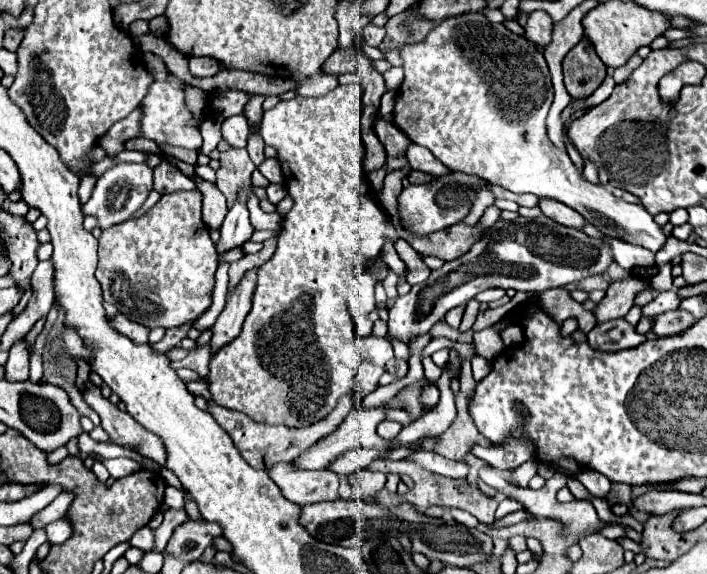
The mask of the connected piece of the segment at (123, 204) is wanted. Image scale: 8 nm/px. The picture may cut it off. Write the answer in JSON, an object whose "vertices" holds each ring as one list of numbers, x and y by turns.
{"vertices":[[129,162,113,164,97,178,91,198,81,206,83,214,95,216,99,220,99,228,103,230,111,228,113,224,119,224,125,218,129,218,137,208,141,208,141,204,147,200,151,192,151,184,153,184,153,176,147,164,129,164]]}

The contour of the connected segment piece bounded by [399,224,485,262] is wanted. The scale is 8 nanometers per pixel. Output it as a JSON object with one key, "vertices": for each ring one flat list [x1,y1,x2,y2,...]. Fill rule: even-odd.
{"vertices":[[455,224,451,228,445,228,443,232,435,232,435,236,407,236,407,232,399,228,401,238,413,244,413,248,421,256,437,256,445,262,463,256,463,252,469,252,471,244,475,244,483,236,483,232,485,228,479,224]]}

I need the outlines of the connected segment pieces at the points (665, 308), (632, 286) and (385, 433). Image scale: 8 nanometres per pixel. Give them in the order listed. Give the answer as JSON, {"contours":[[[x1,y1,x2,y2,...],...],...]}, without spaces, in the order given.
{"contours":[[[675,290,661,292,653,302,649,302,647,306,643,306,643,314,645,314,645,316,659,316,659,314,669,312,669,310,679,310,681,300,683,300,683,298,681,298]],[[627,276,623,280,613,282,607,288,605,298,599,302,599,306,595,310,597,322,601,324,601,322,613,320,613,318,623,318,629,312,629,308,633,306,635,296,647,288,649,288,647,280,643,280,639,276]],[[385,420,383,424,379,424,377,426,377,434,381,436,381,438,385,438,385,440,391,440,391,438,395,438,397,434,399,434,399,430,401,430,403,426,399,424,399,422,391,422,391,420]]]}

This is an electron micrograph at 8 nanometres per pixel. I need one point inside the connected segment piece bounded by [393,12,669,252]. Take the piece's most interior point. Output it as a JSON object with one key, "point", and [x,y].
{"point":[477,96]}

